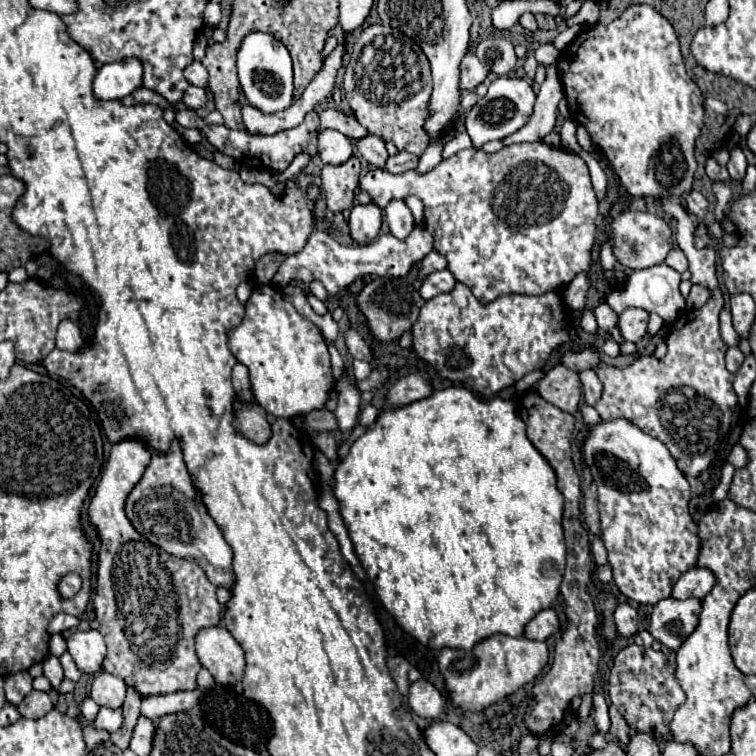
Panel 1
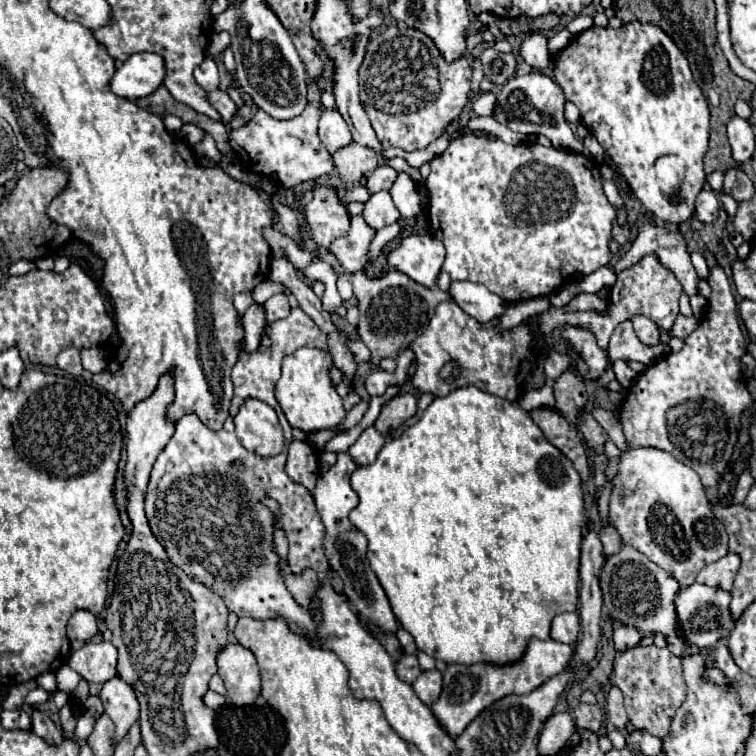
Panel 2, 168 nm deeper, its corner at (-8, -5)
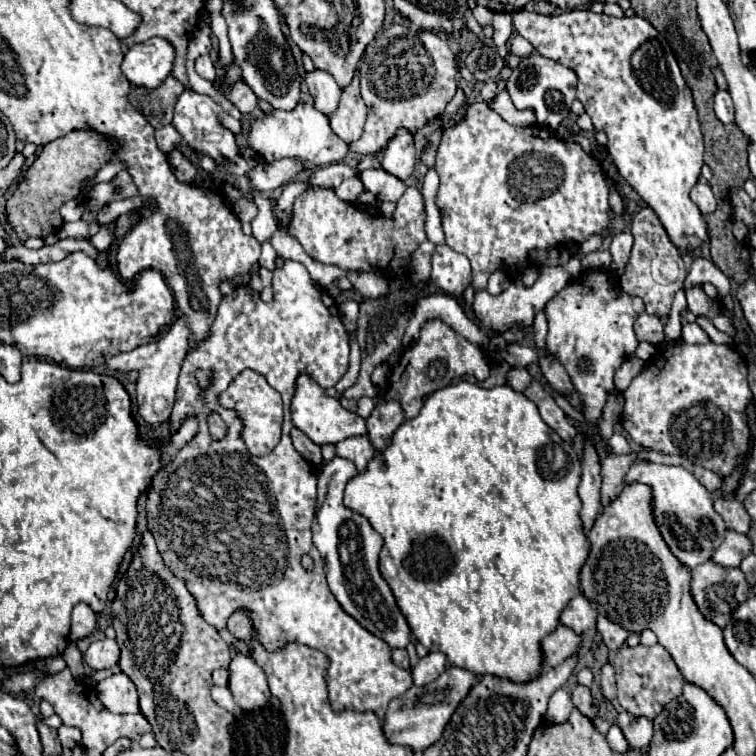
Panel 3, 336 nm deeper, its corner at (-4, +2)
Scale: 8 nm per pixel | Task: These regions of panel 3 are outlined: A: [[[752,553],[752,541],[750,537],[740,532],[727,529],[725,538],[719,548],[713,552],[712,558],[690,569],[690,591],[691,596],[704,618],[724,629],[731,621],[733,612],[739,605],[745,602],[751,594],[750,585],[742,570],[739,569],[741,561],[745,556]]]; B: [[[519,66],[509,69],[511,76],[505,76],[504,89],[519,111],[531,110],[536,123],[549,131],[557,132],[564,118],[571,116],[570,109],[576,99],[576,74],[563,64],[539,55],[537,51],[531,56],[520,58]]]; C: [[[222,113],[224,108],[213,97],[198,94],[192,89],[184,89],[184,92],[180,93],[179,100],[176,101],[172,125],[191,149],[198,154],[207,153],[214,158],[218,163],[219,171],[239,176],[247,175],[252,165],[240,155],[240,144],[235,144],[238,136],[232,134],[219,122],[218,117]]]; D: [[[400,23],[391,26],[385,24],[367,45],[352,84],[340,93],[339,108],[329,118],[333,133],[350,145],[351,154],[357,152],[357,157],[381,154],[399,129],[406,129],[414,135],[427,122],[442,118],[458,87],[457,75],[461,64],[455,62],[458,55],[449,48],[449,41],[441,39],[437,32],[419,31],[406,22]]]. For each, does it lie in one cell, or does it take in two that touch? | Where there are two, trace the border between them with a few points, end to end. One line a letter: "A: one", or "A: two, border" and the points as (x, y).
A: two, border (710, 559), (722, 567), (737, 567)
B: one
C: one
D: two, border (357, 72), (359, 93), (367, 113), (362, 133), (350, 145)

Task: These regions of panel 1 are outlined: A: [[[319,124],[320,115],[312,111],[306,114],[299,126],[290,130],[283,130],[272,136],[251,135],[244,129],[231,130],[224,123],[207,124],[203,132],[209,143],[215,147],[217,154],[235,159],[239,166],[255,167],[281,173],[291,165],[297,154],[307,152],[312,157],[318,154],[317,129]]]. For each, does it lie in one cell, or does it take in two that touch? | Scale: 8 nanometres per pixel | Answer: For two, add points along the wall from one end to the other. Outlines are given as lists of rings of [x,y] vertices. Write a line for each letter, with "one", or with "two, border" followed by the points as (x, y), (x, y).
A: one

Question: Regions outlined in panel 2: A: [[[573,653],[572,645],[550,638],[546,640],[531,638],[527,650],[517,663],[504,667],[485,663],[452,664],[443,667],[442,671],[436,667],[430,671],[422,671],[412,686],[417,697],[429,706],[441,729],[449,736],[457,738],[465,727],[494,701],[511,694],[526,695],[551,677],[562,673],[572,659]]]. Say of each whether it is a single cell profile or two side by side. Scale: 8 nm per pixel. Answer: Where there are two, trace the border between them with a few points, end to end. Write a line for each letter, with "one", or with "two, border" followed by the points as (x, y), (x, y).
A: two, border (442, 671), (440, 692), (436, 699), (428, 705)

